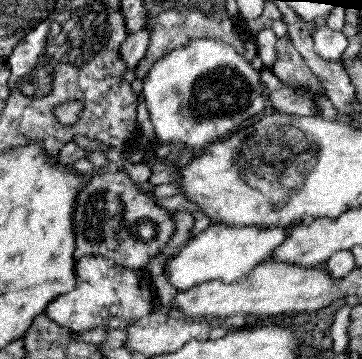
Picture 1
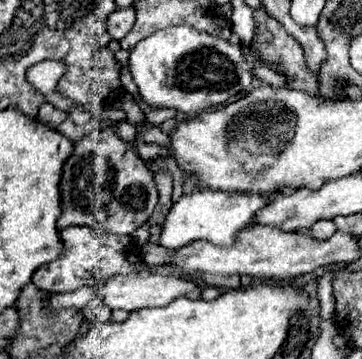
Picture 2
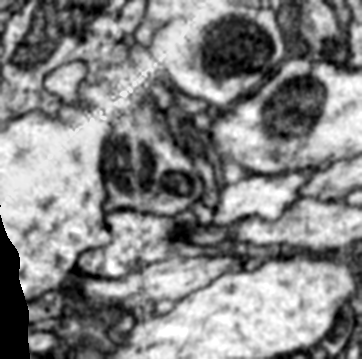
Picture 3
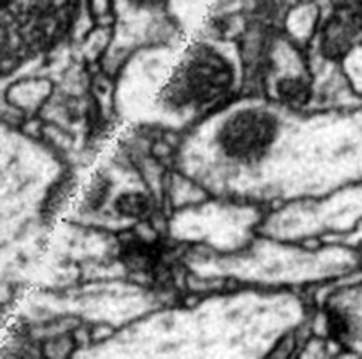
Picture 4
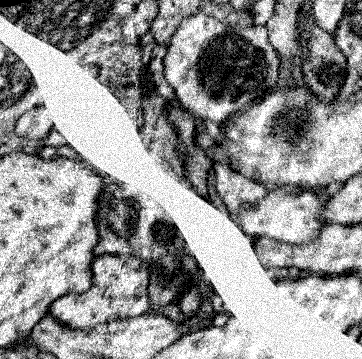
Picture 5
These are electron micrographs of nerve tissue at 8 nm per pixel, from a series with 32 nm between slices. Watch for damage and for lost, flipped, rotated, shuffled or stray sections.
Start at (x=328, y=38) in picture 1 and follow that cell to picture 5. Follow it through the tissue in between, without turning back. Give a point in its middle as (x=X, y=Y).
(x=328, y=8)

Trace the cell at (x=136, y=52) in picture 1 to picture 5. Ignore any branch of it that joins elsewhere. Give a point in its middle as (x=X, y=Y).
(x=146, y=13)

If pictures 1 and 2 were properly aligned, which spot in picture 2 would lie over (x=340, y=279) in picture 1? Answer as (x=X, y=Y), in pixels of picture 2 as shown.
(x=323, y=245)

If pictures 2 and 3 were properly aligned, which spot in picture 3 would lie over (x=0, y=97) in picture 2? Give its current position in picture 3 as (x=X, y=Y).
(x=20, y=107)

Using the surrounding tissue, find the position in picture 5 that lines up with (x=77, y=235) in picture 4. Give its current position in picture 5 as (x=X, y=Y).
(x=116, y=266)

